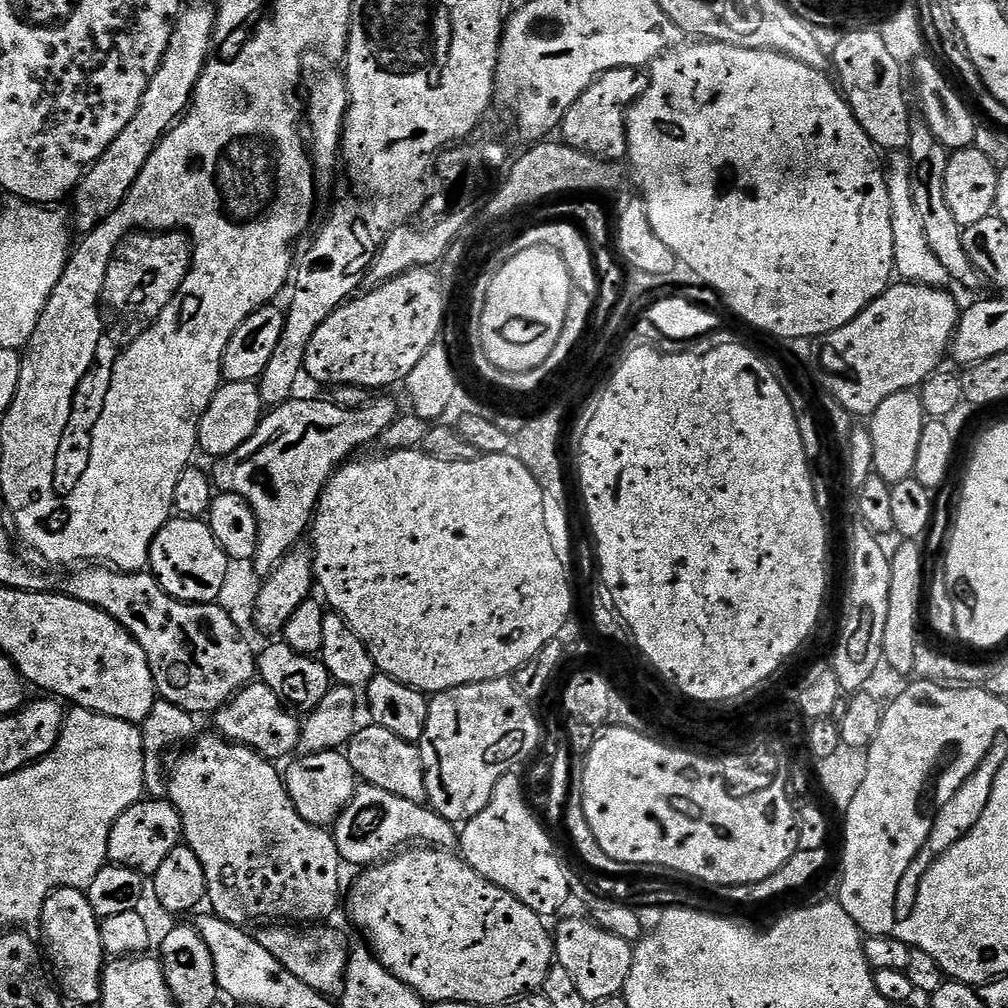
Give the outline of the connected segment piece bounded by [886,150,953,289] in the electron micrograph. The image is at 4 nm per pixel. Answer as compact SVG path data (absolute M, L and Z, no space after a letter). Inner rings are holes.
M907 151L891 153L886 160L888 193L890 194L890 222L894 226L894 266L895 275L901 281L910 284L925 284L931 288L947 289L953 283L950 273L942 267L942 261L930 250L926 242L926 229L922 226L922 217L914 206L914 182L912 181L912 163Z

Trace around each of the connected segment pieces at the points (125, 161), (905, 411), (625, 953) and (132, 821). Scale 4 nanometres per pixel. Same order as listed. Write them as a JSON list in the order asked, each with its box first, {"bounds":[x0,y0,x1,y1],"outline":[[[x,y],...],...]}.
[{"bounds":[74,4,217,234],"outline":[[[192,4],[189,8],[187,5],[177,16],[176,25],[174,25],[170,34],[170,42],[166,46],[166,54],[162,54],[162,62],[158,66],[154,78],[150,78],[150,86],[146,86],[146,94],[142,94],[138,114],[134,114],[134,118],[130,118],[126,130],[122,130],[122,134],[118,134],[118,138],[114,138],[114,142],[110,142],[108,149],[92,163],[92,167],[84,173],[84,177],[74,189],[74,197],[76,196],[75,231],[76,228],[80,231],[80,234],[94,231],[103,220],[110,218],[110,214],[114,214],[114,210],[118,210],[118,206],[122,206],[122,202],[130,194],[138,174],[142,174],[150,154],[160,145],[161,138],[187,112],[188,106],[192,102],[192,95],[196,89],[198,78],[208,65],[208,52],[212,48],[212,35],[216,29],[216,13],[217,9],[213,5],[211,8],[208,4]]]},{"bounds":[866,390,925,485],"outline":[[[912,390],[890,394],[890,398],[883,400],[872,411],[866,427],[870,434],[870,442],[874,442],[872,471],[875,475],[891,485],[915,477],[914,462],[918,462],[918,446],[921,445],[925,419],[920,397]]]},{"bounds":[554,916,633,1002],"outline":[[[572,916],[554,928],[555,963],[561,964],[569,972],[582,998],[589,1002],[623,993],[632,965],[632,949],[633,945],[629,941],[618,938],[618,934],[610,934],[610,930],[591,918],[583,920],[580,916]]]},{"bounds":[108,798,184,874],"outline":[[[141,798],[134,806],[127,808],[114,822],[114,830],[110,830],[110,842],[108,843],[108,859],[111,863],[121,864],[124,868],[134,868],[144,874],[155,874],[158,866],[166,862],[166,854],[170,850],[181,847],[184,827],[179,810],[172,805],[172,801],[167,798],[161,800],[148,800]]]}]

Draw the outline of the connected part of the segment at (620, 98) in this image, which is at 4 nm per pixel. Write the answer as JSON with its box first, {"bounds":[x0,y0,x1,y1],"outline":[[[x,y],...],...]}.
{"bounds":[563,68,648,161],"outline":[[[619,68],[602,74],[564,115],[563,143],[592,156],[623,161],[628,154],[628,111],[647,88],[648,76],[638,68]]]}

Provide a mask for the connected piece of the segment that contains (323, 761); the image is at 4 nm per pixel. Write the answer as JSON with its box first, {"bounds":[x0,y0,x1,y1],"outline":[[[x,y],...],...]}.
{"bounds":[283,750,358,826],"outline":[[[333,750],[330,752],[309,752],[299,757],[301,760],[293,759],[287,769],[283,769],[284,785],[294,802],[294,810],[306,818],[306,822],[319,824],[321,826],[335,825],[337,818],[340,817],[340,811],[352,800],[352,795],[358,787],[358,777],[356,772],[350,766],[347,755],[343,751]]]}

